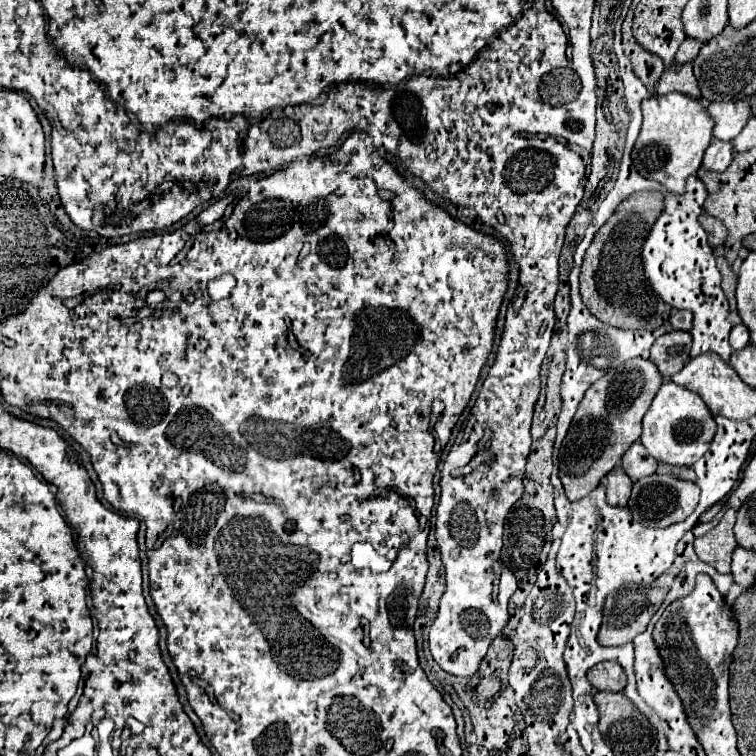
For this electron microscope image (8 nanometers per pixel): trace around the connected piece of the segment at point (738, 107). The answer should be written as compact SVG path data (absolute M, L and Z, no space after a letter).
M740 100L740 102L712 102L708 106L708 114L714 120L712 136L716 140L724 140L724 142L734 140L740 134L742 126L750 118L750 110L748 110L746 100Z

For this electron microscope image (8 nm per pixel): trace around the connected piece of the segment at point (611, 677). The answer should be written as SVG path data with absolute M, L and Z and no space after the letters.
M602 662L588 670L588 682L594 690L610 690L610 692L622 692L624 690L624 670L618 662Z

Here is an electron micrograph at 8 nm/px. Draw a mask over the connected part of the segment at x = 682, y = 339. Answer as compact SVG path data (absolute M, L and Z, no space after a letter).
M668 332L660 336L652 348L650 348L650 360L656 364L658 372L662 374L664 380L670 380L684 364L688 362L692 346L692 336L688 332Z

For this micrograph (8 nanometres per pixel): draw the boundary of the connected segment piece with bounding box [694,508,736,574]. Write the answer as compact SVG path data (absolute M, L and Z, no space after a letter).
M728 508L722 516L722 520L704 536L696 538L694 550L700 560L714 566L722 574L730 574L730 562L732 552L736 548L736 540L732 534L732 526L736 522L736 510Z

